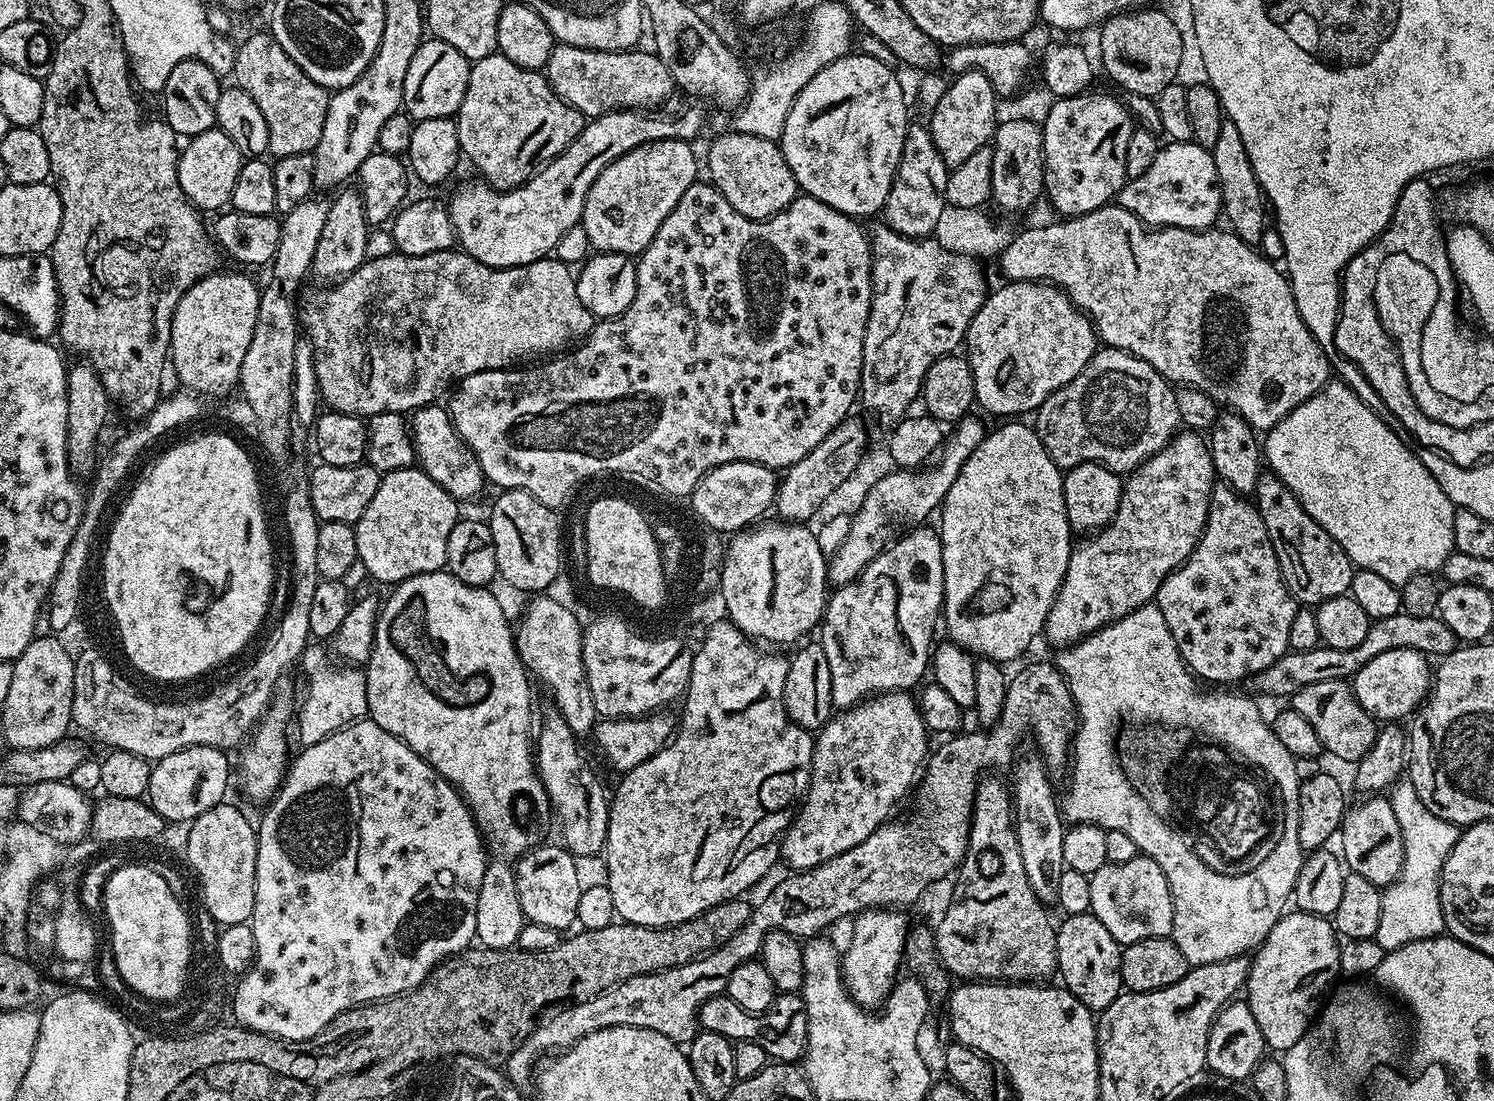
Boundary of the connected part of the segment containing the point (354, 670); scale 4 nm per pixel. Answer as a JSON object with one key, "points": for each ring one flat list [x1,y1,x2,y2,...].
{"points":[[339,666,340,668,324,668,321,672,316,672,312,676,312,681,308,684,308,693,304,696,300,708,298,704,298,715,294,720,294,736,300,739,299,743,303,746,314,746,314,742,322,742,322,738,330,738,330,734,334,734,338,730,342,730,346,726,350,726,356,720,363,720,368,716,368,703,366,702,366,674,364,668,360,666]]}

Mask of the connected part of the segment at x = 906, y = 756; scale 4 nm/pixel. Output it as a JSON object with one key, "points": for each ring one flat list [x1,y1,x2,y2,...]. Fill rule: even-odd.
{"points":[[908,690,902,692,885,692,875,698,869,699,867,702,861,703,851,710,837,711,832,719,815,733,814,743,812,745,812,780,808,783,808,792,799,805,798,811,792,817,791,826,788,827,788,831,784,833,784,837,781,840,780,854,783,863,786,862,792,867,789,869,796,872,808,871,816,868,822,862,836,857,838,854,845,853,846,850,850,850,854,846,860,845,866,838,870,838,870,834,874,834,874,830,893,815,893,813,891,814,892,807,907,794,908,787,912,783,912,787,917,783,918,773,921,771,922,765,925,763,926,757,930,752,928,739,930,739,930,733,928,727,924,725,924,719,920,713,920,705,917,697]]}

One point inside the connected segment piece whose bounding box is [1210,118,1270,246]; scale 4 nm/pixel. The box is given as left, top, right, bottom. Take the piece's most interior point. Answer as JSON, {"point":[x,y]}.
{"point":[1242,200]}

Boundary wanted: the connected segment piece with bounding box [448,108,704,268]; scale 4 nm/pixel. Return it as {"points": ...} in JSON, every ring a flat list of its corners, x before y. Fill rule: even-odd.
{"points":[[696,108,686,109,681,116,659,116,656,112,659,111,625,110,589,119,562,154,509,192,479,182,454,193,448,213,459,247,491,268,517,268,551,257,565,234,580,224,590,186,610,162,650,142,695,141,704,124,704,116]]}

